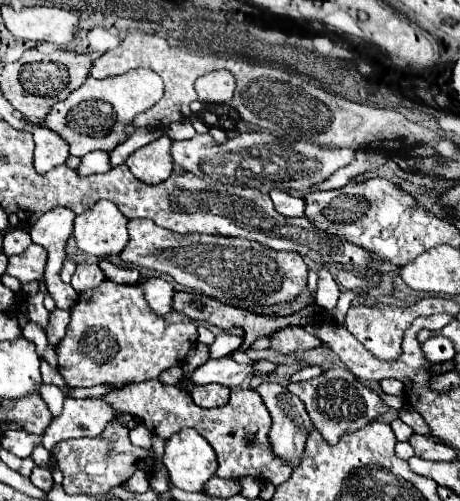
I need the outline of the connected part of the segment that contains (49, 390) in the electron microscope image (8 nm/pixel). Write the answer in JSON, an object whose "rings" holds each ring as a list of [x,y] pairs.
{"rings":[[[43,385],[41,399],[47,403],[53,419],[57,419],[61,415],[61,411],[63,411],[63,401],[65,401],[63,397],[65,397],[65,393],[59,387],[55,387],[55,385]]]}

